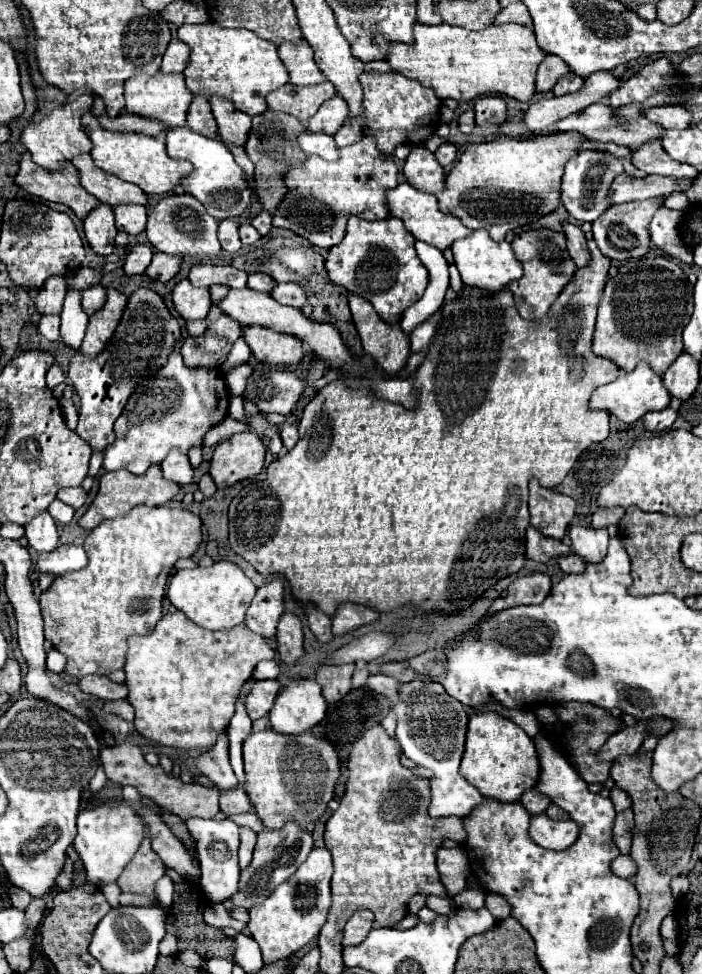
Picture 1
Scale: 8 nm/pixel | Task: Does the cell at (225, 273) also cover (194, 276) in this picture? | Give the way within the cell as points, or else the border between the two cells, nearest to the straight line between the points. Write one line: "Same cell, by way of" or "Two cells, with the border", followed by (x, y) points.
Same cell, by way of (210, 276)

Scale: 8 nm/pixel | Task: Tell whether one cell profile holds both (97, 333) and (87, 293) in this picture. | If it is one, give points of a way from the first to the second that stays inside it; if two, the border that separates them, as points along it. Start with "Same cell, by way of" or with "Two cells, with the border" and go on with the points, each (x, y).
Two cells, with the border (89, 315), (92, 315), (94, 314), (94, 312), (97, 312), (104, 305), (106, 289)

